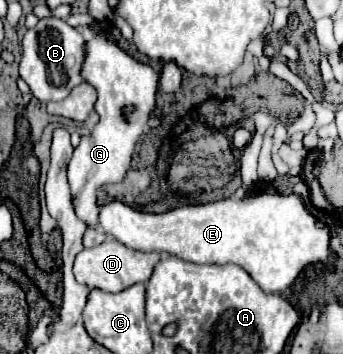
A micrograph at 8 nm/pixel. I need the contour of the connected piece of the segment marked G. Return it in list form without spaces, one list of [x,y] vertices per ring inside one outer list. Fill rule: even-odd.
[[[97,35],[87,41],[87,57],[83,67],[83,79],[97,89],[95,113],[99,121],[95,127],[81,137],[79,147],[75,147],[73,157],[69,161],[67,179],[73,197],[75,215],[87,225],[97,227],[97,189],[105,183],[121,183],[127,175],[133,147],[139,141],[147,117],[155,107],[155,93],[159,89],[159,73],[153,71],[151,65],[139,63],[121,51],[115,43]],[[131,109],[129,113],[125,113]]]

